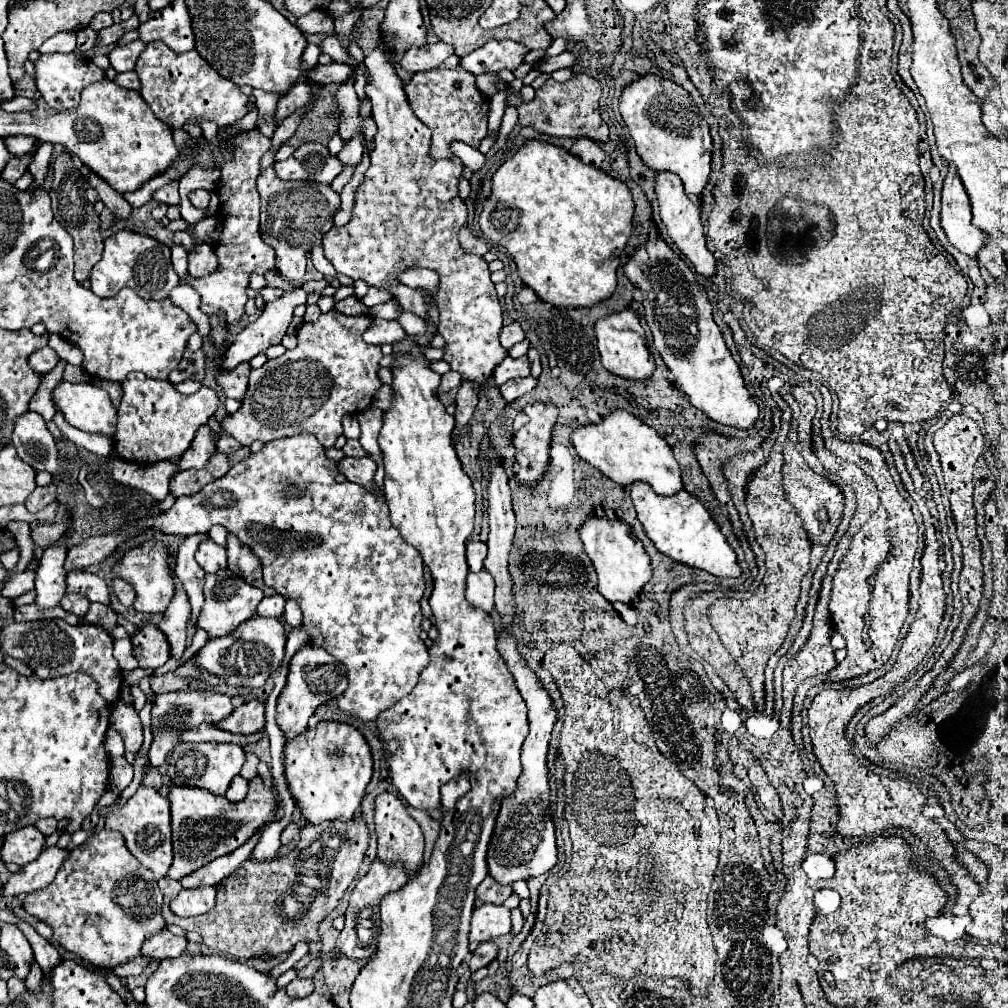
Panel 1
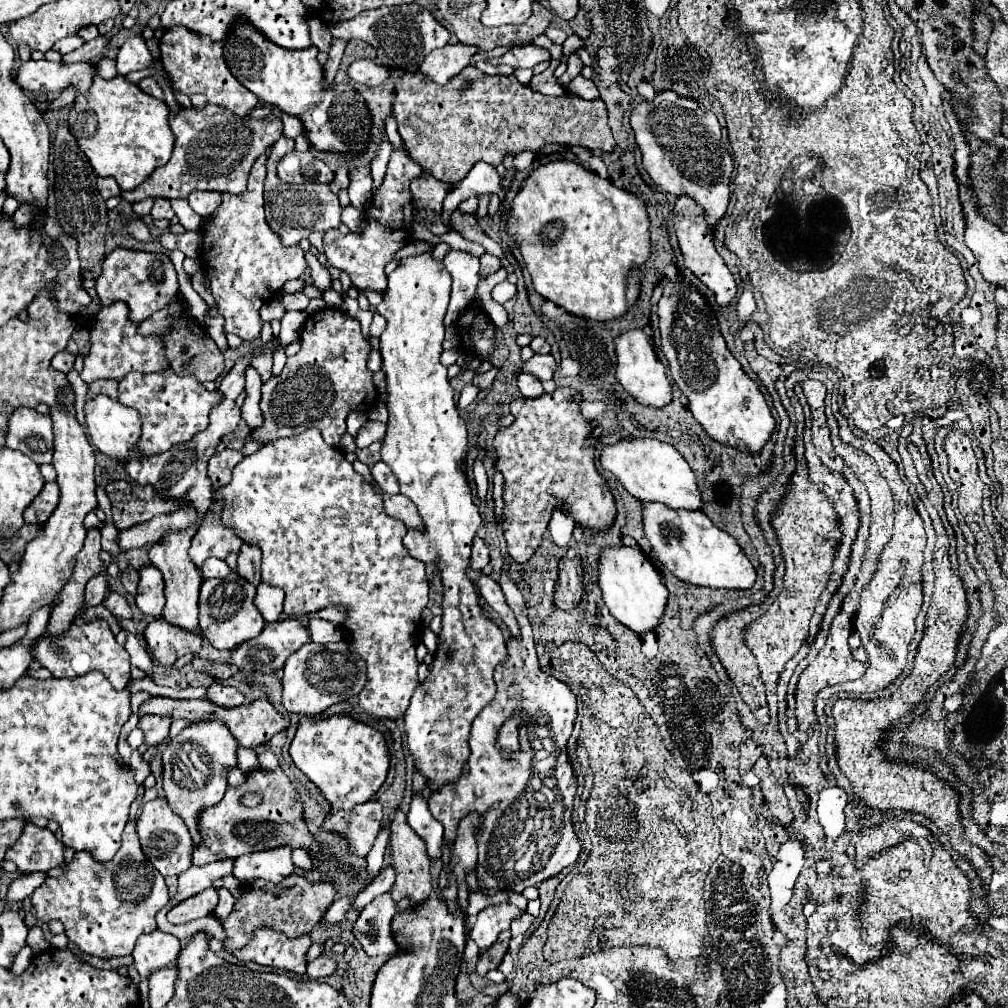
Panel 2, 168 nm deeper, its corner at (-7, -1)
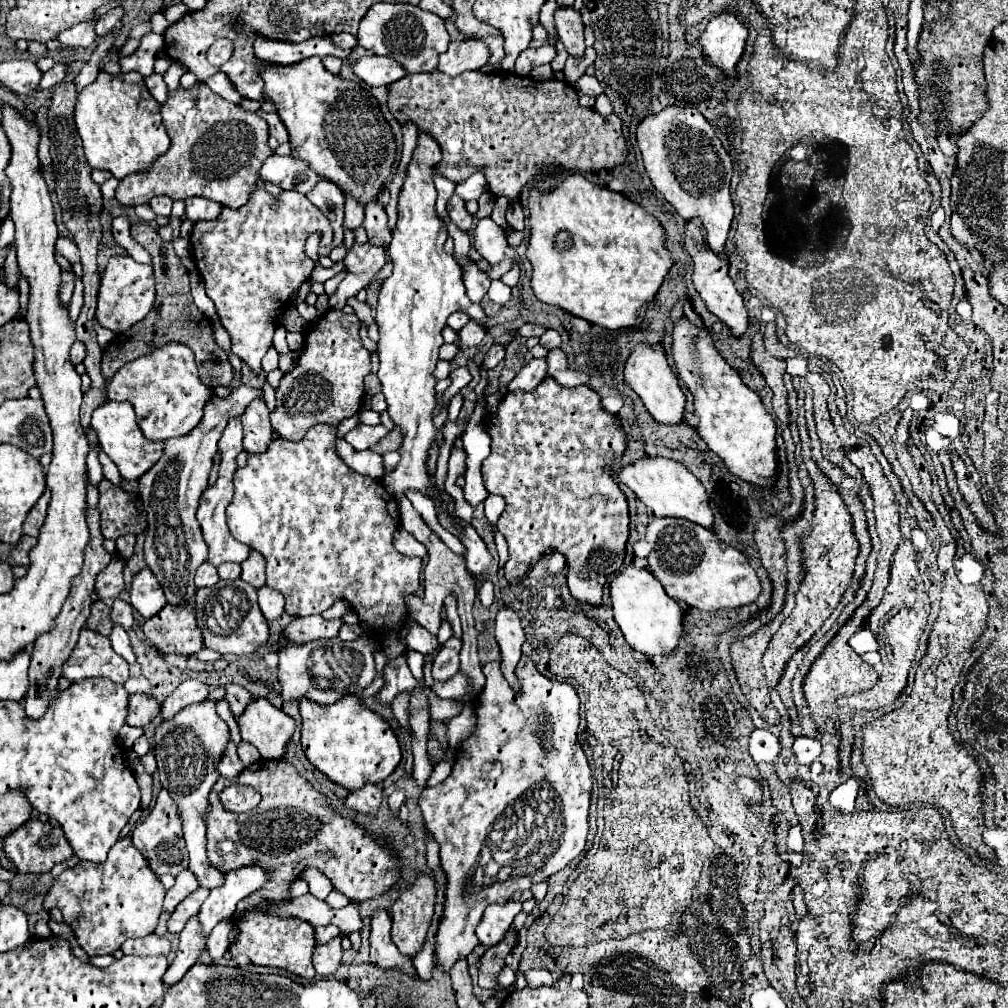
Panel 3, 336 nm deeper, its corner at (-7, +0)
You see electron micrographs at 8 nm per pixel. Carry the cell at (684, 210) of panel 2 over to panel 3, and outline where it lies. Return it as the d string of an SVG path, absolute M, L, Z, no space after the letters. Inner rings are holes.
M692 220L686 226L686 250L694 260L694 274L692 274L694 288L698 290L698 294L704 300L706 308L730 328L730 334L734 338L740 338L748 330L748 314L746 314L746 308L744 308L744 300L742 300L742 296L734 288L734 282L728 276L728 262L718 258L708 248L706 232L704 232L704 226L700 224L700 220Z

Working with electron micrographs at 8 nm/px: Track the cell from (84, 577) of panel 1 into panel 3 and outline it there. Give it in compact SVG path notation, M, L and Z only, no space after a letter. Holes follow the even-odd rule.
M120 598L114 600L114 606L112 606L112 620L116 624L120 624L124 630L128 630L134 622L134 616L132 616L132 606Z

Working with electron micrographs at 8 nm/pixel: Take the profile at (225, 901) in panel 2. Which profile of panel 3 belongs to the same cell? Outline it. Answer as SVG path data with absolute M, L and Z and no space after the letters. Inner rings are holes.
M222 920L218 926L214 926L214 930L210 932L210 936L206 940L206 950L208 950L214 964L224 958L228 946L230 946L230 942L228 942L228 932L230 930L232 930L232 922Z

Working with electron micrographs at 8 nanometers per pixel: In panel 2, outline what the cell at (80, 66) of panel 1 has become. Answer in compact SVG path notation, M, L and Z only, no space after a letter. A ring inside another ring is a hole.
M34 61L22 63L18 67L16 81L22 89L34 93L60 93L68 87L76 91L76 95L84 95L90 89L92 79L96 75L96 67L90 61L78 61L72 65L64 65L62 61Z

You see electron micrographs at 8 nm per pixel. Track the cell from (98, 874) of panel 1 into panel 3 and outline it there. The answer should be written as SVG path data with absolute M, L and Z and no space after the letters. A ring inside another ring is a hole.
M126 836L114 844L104 864L80 862L64 870L46 894L44 906L48 910L56 906L62 910L64 922L74 930L78 944L88 956L104 956L120 950L120 944L128 938L142 938L154 932L162 912L164 892L164 886L152 874L144 856L140 856L130 836Z

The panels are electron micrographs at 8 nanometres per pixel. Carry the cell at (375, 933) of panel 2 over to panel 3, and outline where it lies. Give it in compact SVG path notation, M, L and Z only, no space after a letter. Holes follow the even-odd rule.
M378 910L374 916L372 916L372 934L370 934L370 964L382 968L382 970L394 970L398 968L400 972L408 974L408 976L414 976L414 964L408 956L400 954L400 950L396 948L396 944L392 942L390 938L390 928L392 928L392 920L390 920L390 914L386 910Z

